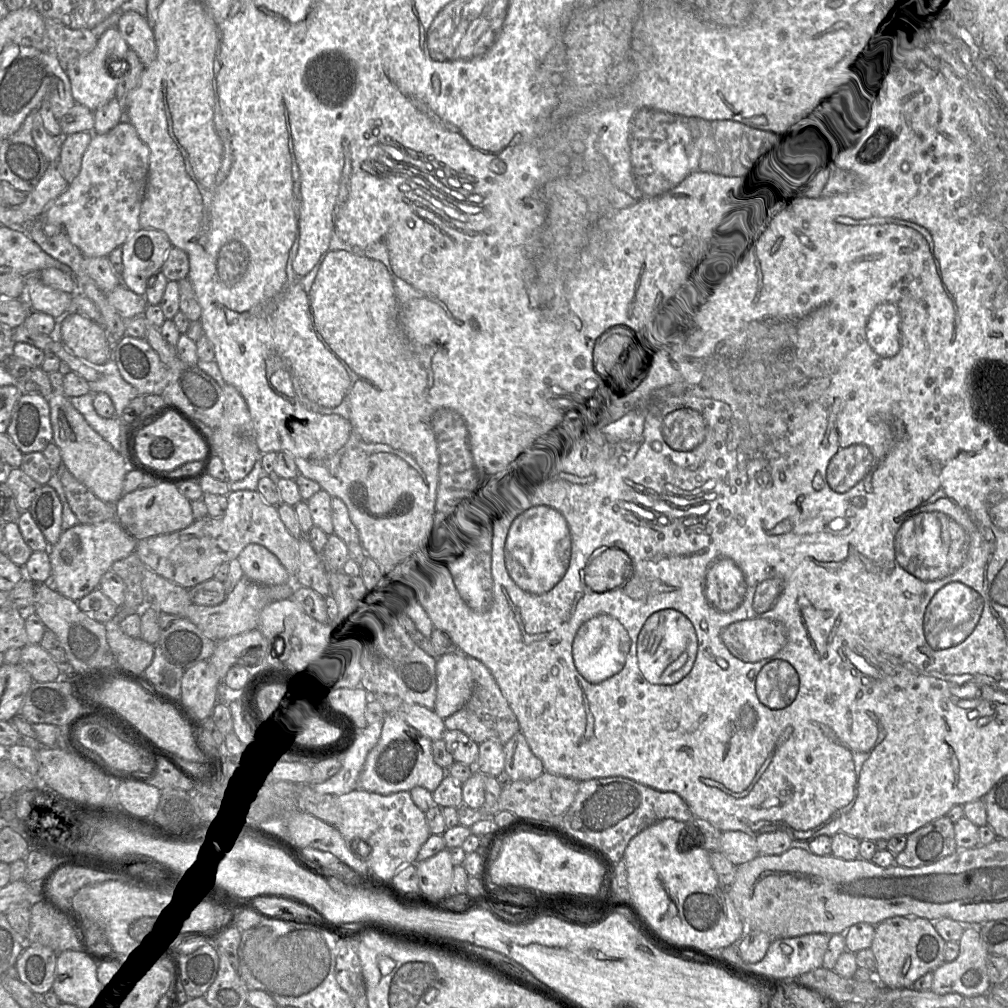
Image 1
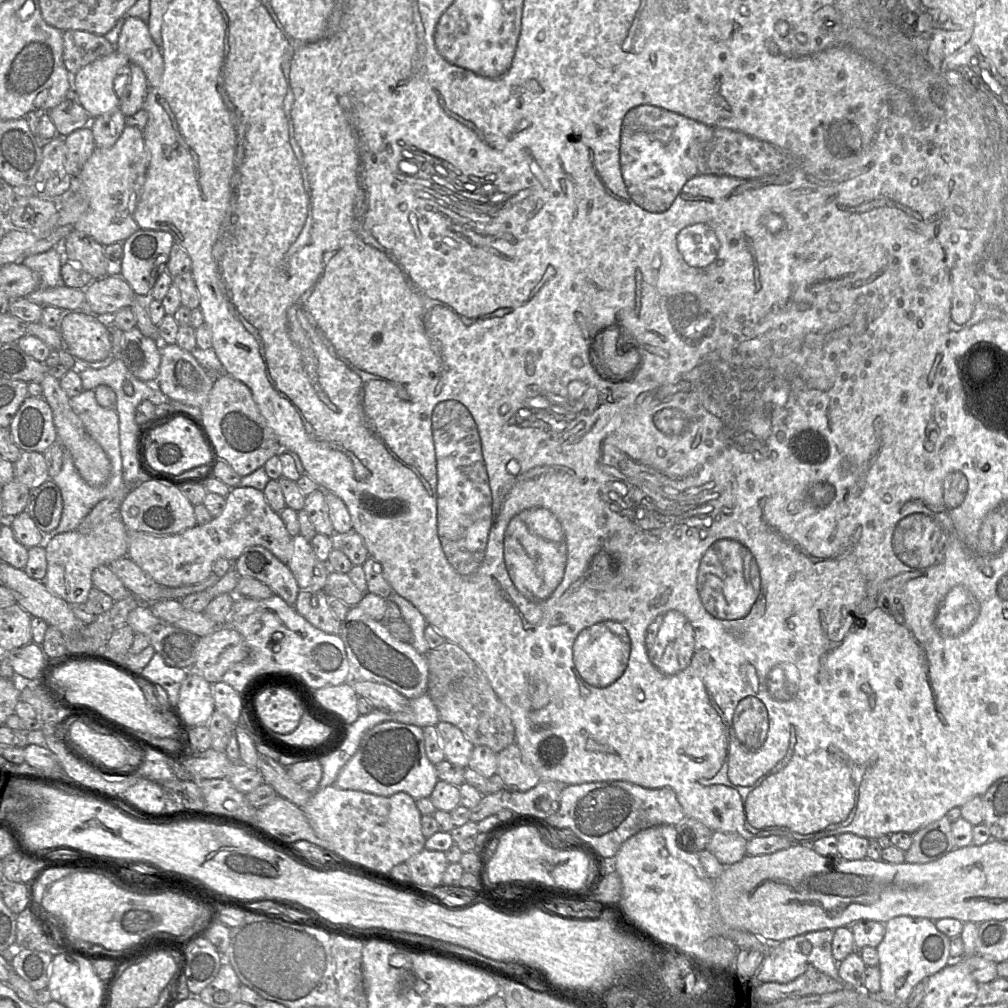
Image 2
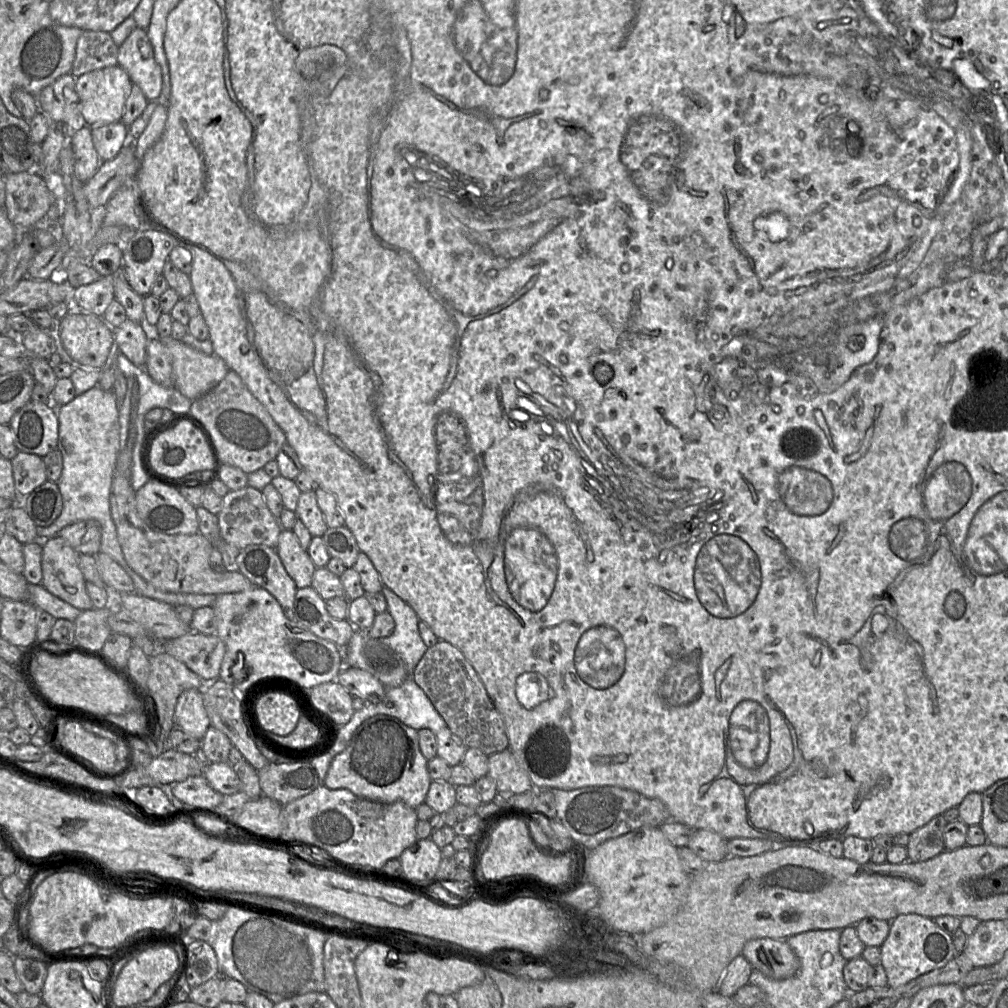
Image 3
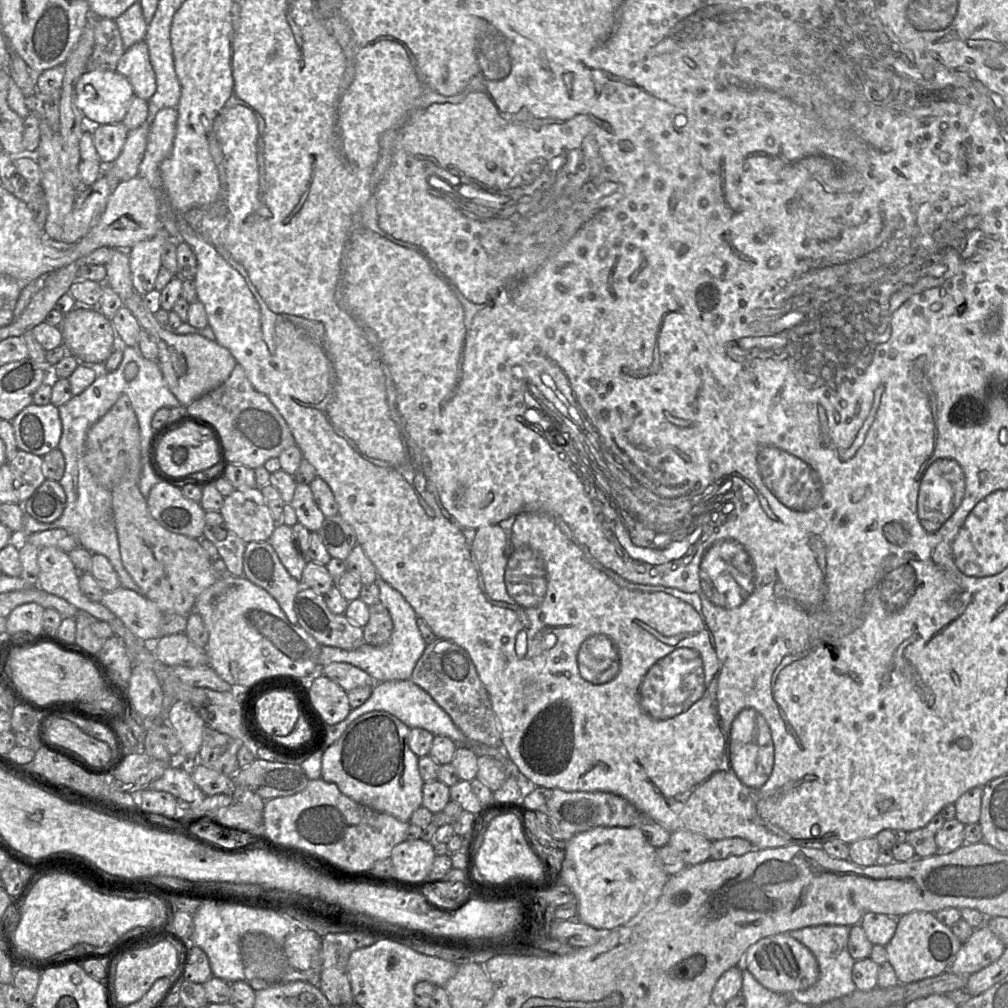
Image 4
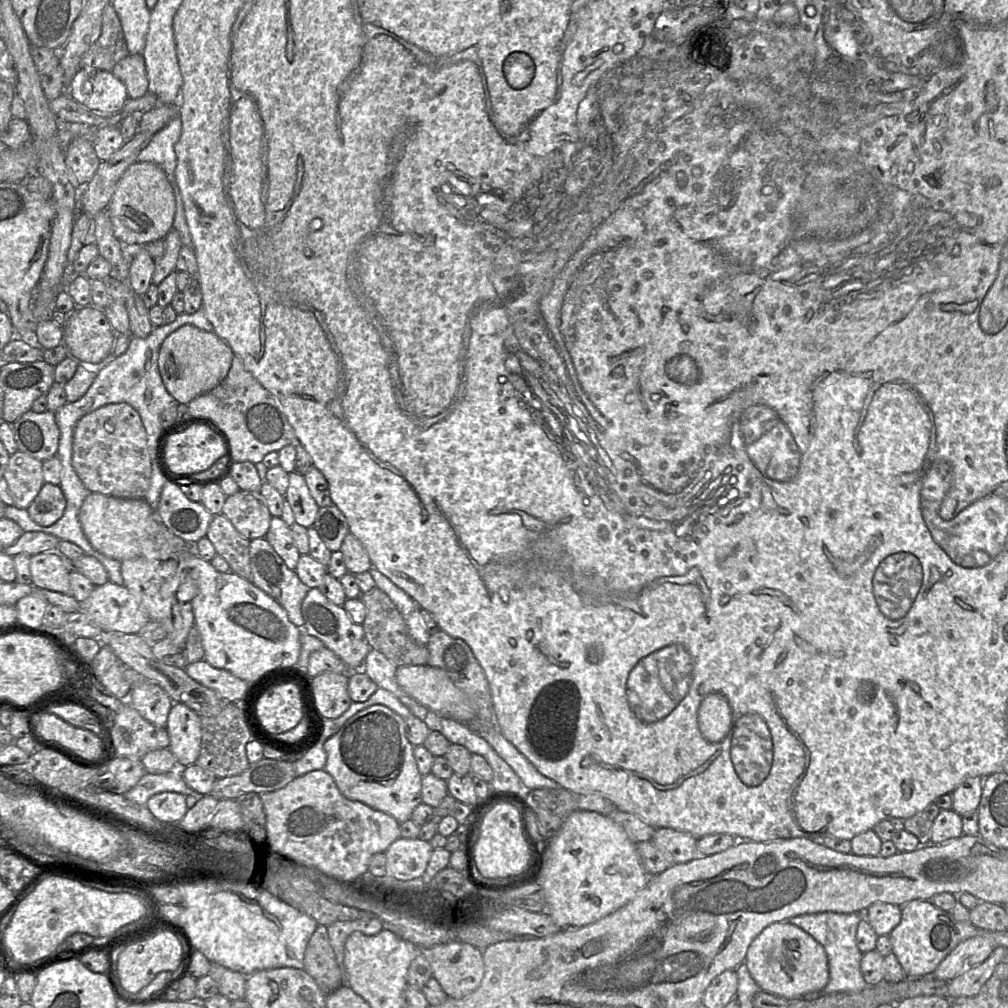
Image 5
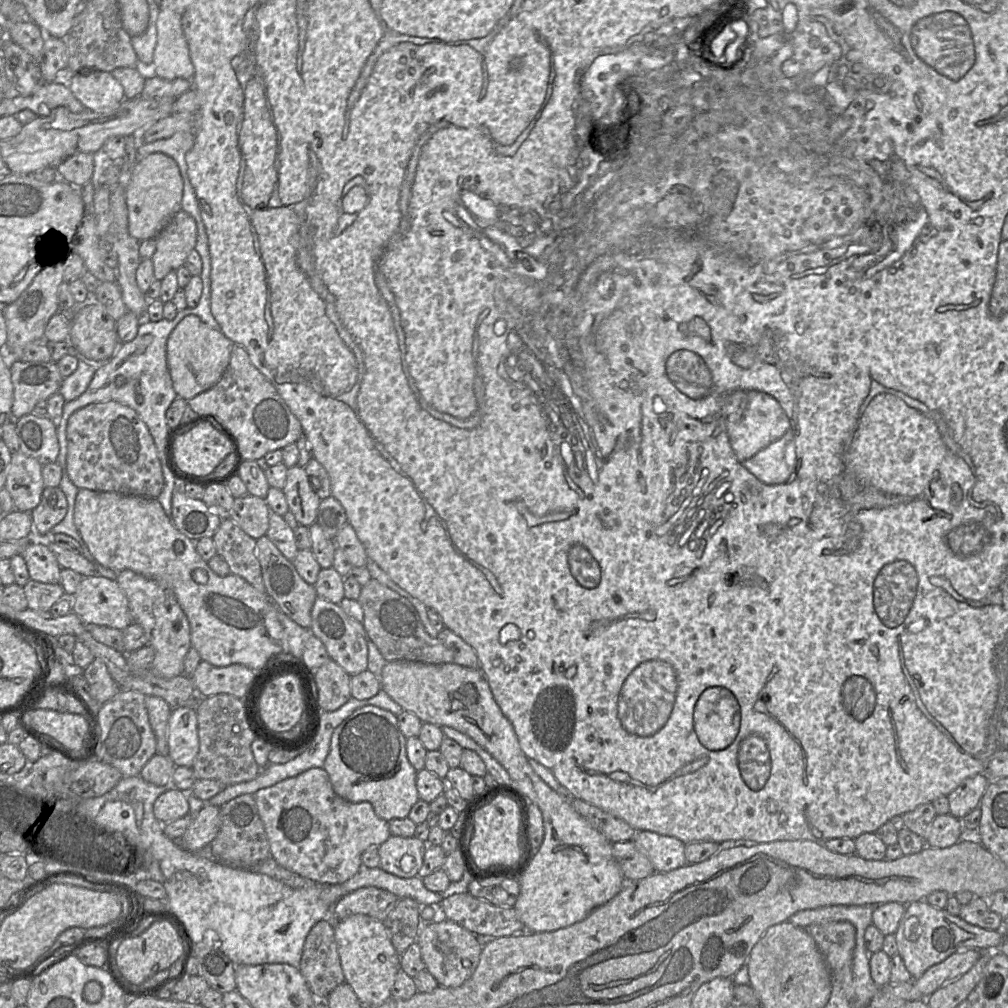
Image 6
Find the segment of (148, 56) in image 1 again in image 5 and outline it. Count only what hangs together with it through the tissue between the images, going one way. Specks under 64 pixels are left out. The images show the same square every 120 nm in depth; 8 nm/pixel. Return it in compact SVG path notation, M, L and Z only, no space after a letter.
M129 54L114 66L112 73L124 83L129 98L138 99L148 92L148 77L143 55Z

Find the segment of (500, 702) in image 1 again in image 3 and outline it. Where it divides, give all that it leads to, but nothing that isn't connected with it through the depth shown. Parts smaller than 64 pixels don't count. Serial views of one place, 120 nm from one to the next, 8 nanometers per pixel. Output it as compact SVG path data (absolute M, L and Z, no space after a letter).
M439 640L426 650L412 672L412 678L467 748L477 748L488 756L508 749L509 739L503 718L477 672L457 647Z

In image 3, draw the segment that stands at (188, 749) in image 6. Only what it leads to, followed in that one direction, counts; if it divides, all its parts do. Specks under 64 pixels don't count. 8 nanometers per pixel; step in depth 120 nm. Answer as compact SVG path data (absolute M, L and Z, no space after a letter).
M192 688L180 694L175 707L175 725L190 736L203 739L210 726L203 704L203 689Z

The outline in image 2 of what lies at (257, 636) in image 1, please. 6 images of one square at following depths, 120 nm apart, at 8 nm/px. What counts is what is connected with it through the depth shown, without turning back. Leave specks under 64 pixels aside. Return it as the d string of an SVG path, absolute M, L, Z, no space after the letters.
M228 625L200 638L193 670L211 684L222 681L226 671L247 658L248 648L242 635Z

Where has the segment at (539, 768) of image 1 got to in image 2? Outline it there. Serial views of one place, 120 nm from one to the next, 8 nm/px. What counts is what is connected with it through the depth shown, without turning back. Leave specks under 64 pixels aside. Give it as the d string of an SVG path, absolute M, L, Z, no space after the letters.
M515 742L497 753L497 774L506 788L518 791L527 791L540 782L532 766L523 760Z

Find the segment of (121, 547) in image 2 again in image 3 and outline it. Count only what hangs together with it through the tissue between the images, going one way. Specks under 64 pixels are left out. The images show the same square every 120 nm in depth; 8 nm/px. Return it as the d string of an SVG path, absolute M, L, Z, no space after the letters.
M61 537L42 542L42 585L53 595L84 611L94 609L79 567L80 554Z

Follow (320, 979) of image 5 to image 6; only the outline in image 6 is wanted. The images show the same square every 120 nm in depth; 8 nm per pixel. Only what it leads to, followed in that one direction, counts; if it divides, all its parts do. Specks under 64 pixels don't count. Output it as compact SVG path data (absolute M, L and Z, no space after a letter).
M330 919L316 923L307 935L299 971L317 1000L325 1000L332 990L345 983Z

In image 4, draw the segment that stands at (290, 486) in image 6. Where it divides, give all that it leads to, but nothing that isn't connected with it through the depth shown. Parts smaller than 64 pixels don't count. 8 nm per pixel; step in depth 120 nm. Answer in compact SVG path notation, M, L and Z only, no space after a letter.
M298 483L290 504L296 512L298 522L310 532L317 532L321 528L326 517L317 506L309 485Z

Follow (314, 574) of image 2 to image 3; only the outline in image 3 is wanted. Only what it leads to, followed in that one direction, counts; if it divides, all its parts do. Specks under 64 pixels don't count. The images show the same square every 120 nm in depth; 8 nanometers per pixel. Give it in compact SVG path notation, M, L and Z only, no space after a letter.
M282 529L276 552L298 588L311 586L316 566L292 530Z

